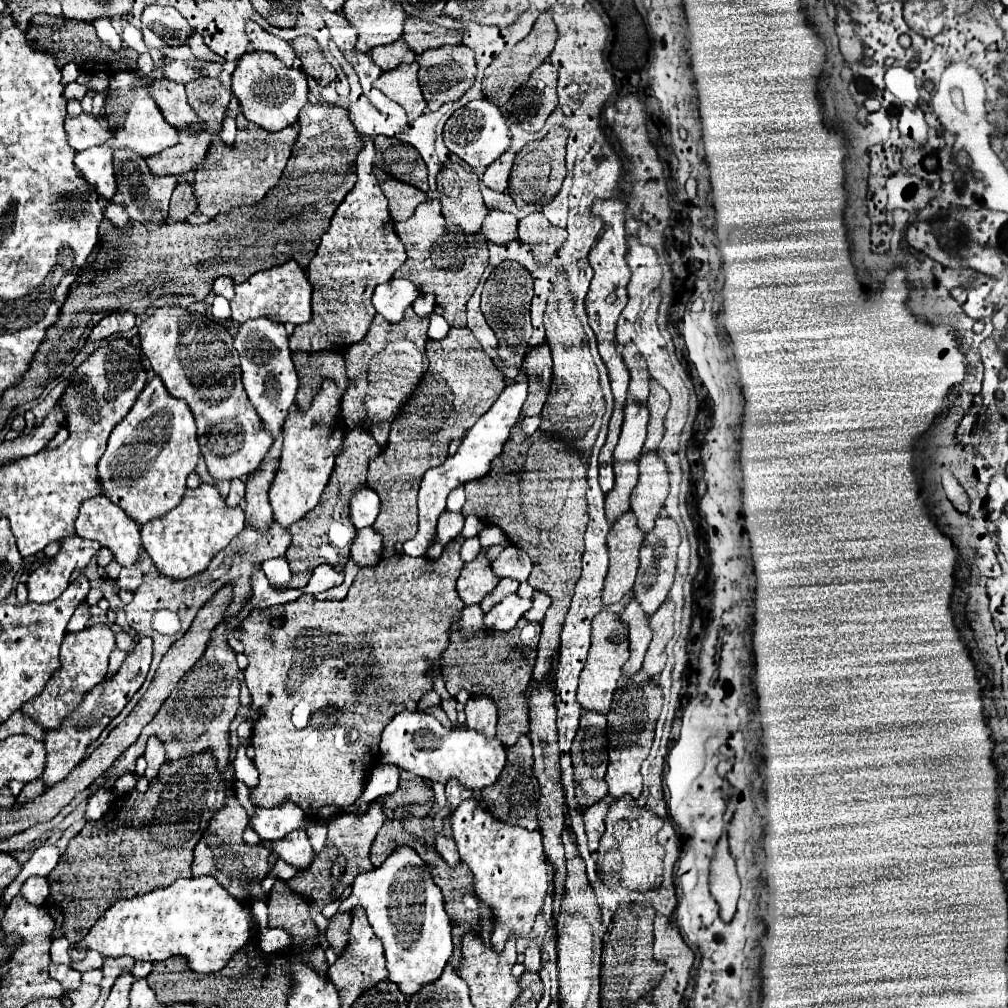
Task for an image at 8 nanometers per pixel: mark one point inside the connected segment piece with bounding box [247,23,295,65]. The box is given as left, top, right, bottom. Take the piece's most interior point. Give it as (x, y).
(261, 40)

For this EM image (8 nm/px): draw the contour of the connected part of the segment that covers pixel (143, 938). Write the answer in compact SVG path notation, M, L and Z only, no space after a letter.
M195 877L195 879L177 879L173 885L149 891L141 897L119 899L115 905L95 923L95 927L87 933L83 941L79 941L79 949L95 949L101 955L129 955L135 961L165 961L173 955L185 957L189 969L201 975L211 975L221 971L227 961L249 945L255 939L253 915L247 905L235 901L213 877Z

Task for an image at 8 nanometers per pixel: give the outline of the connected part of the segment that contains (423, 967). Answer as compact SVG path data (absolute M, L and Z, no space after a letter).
M405 845L397 849L381 867L361 873L355 879L351 895L341 901L339 911L347 913L355 905L365 907L369 925L385 947L389 981L395 983L403 995L411 997L423 985L441 977L453 955L451 923L443 907L441 891L431 879L429 867L411 847Z

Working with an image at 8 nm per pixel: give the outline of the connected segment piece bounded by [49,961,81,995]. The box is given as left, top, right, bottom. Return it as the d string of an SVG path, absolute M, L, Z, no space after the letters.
M51 961L51 965L49 965L49 975L63 985L65 995L67 995L71 989L77 989L77 987L81 985L81 973L75 971L71 965L59 965L59 963L53 963L53 961Z

